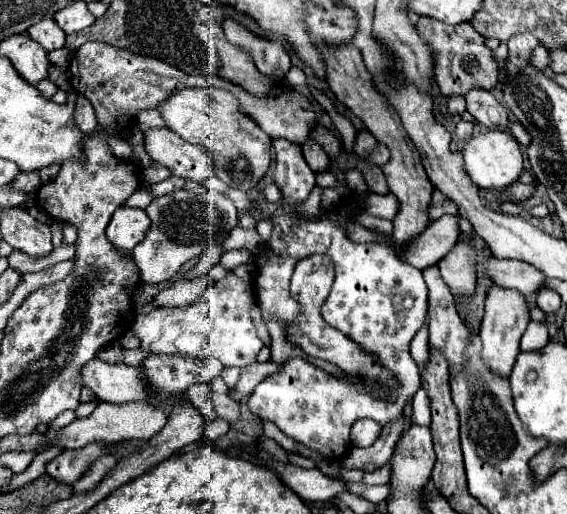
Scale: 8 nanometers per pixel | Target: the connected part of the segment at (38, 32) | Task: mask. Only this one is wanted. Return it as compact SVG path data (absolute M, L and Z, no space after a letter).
M44 18L38 24L34 24L28 30L28 36L32 40L36 40L46 52L56 50L56 48L64 48L64 42L66 42L66 34L58 28L58 24L52 18Z

